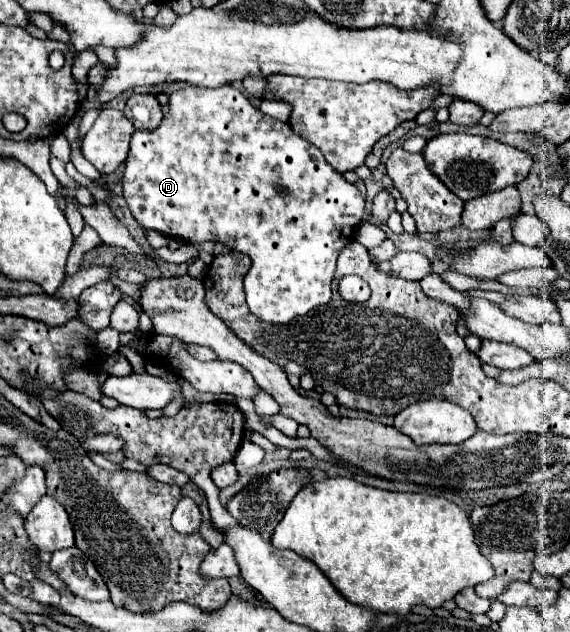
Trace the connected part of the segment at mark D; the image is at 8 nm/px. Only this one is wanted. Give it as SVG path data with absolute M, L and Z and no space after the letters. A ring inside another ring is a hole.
M186 85L184 89L178 89L170 95L170 115L162 119L160 127L154 131L134 131L132 135L132 149L128 151L126 157L126 169L124 169L124 199L134 215L134 219L146 227L160 231L168 237L178 237L186 243L204 243L204 241L218 241L234 251L246 253L252 259L252 269L244 277L244 291L246 291L246 303L252 315L260 317L264 323L272 325L288 325L296 317L302 317L304 313L310 313L322 305L328 305L332 299L332 281L334 281L334 271L336 271L336 259L340 249L354 239L356 227L362 223L362 213L364 213L364 197L356 189L356 185L344 181L342 175L338 175L322 157L322 153L308 141L304 141L300 135L296 135L288 123L282 123L278 119L272 119L264 115L260 109L254 109L254 105L244 97L242 91L236 87L222 85L216 89L206 89L206 87L196 87L196 85ZM276 185L282 185L288 193L276 193Z

